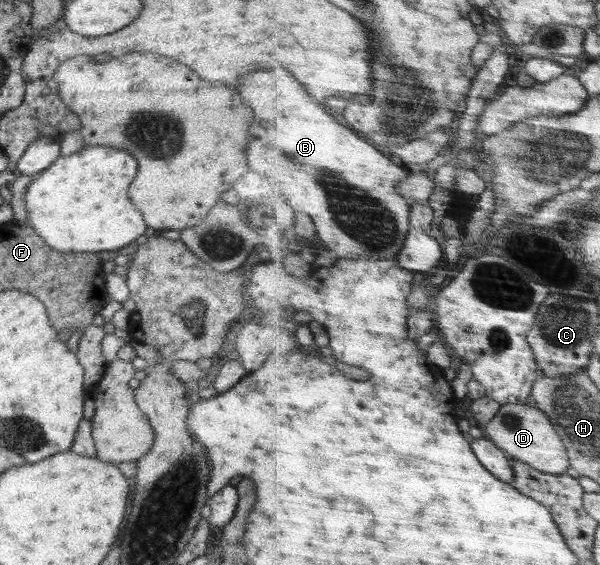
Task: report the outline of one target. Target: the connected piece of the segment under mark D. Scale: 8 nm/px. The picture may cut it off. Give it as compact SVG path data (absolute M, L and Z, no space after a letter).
M533 402L503 405L498 415L486 424L485 435L501 447L513 460L528 463L532 468L546 473L567 474L571 467L569 450L561 434L546 411Z

